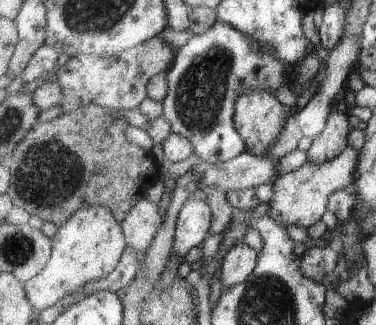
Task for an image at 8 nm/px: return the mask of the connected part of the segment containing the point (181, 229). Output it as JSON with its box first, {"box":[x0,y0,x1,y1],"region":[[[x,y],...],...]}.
{"box":[172,200,212,261],"region":[[[188,200],[182,207],[172,249],[172,255],[178,257],[177,260],[183,261],[192,248],[202,246],[210,235],[212,219],[212,207],[206,200]]]}

